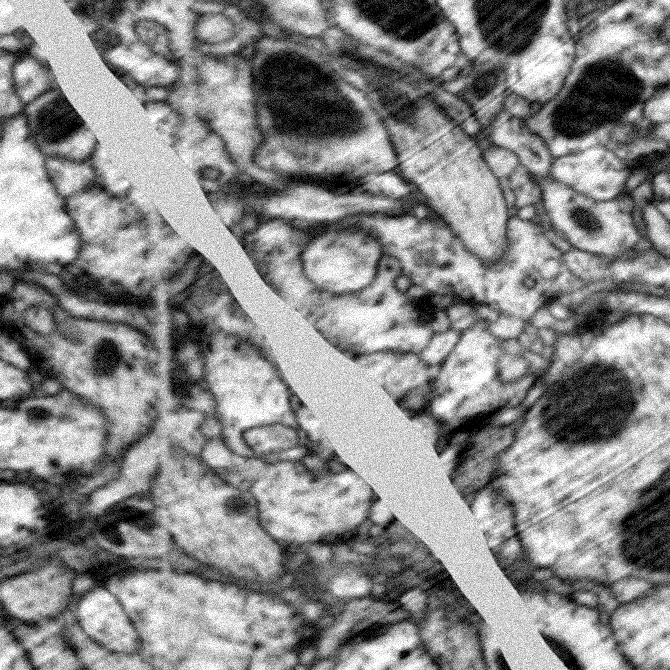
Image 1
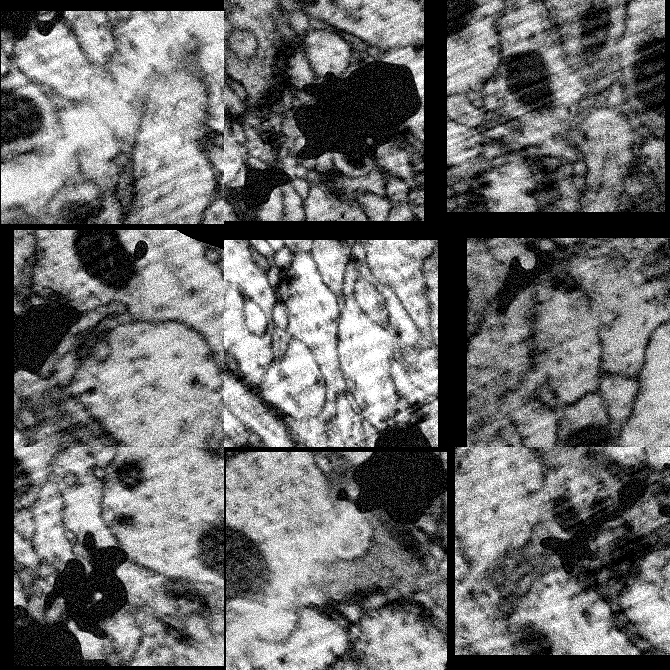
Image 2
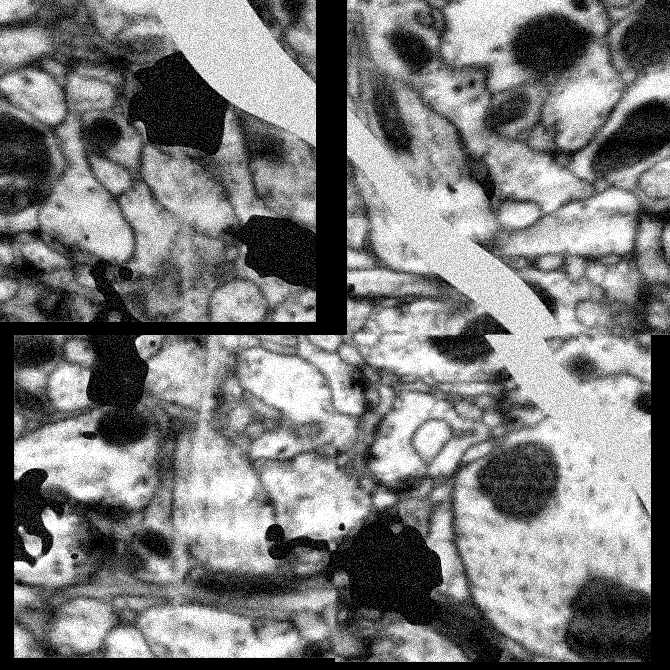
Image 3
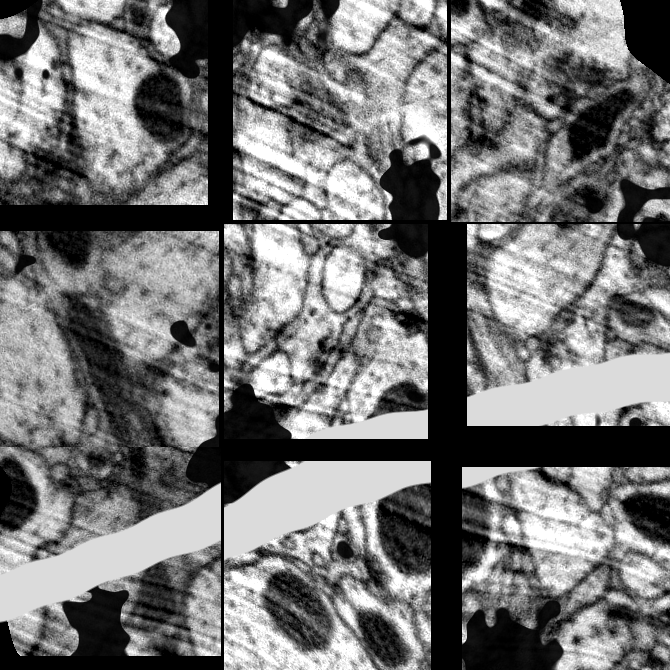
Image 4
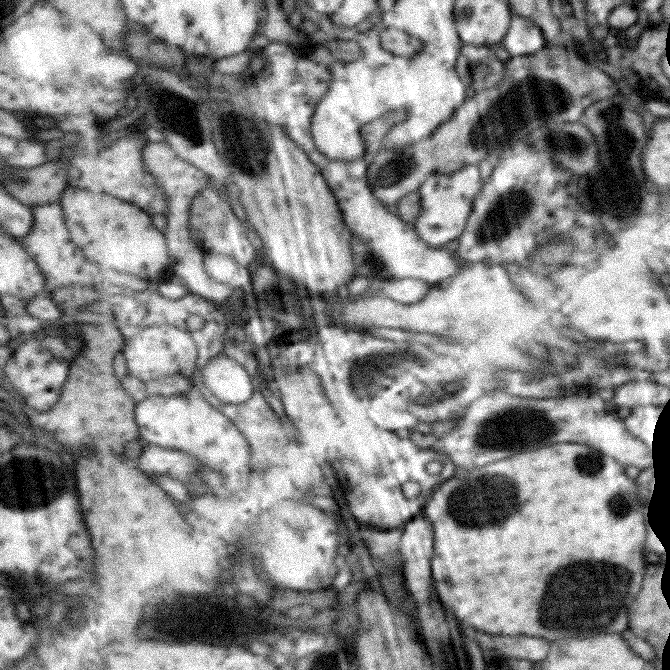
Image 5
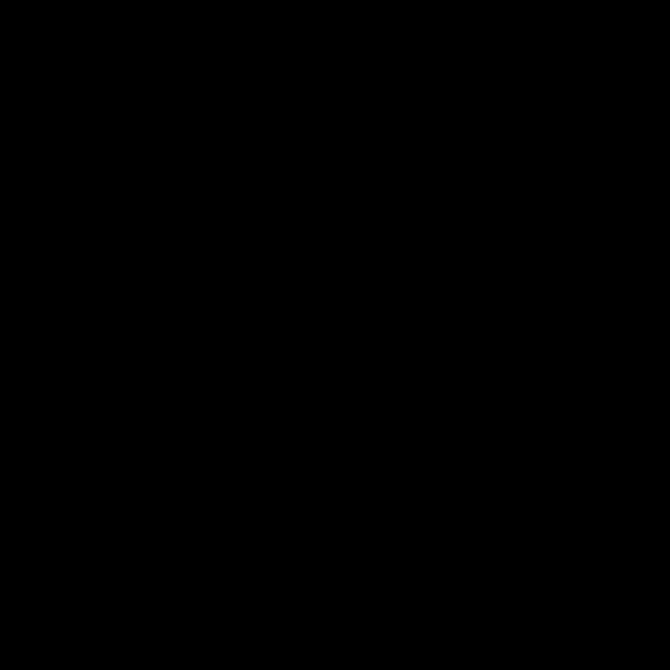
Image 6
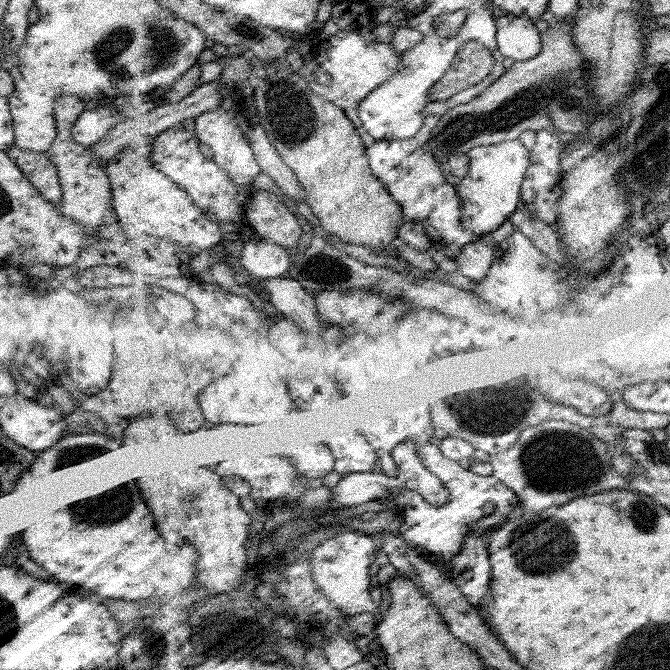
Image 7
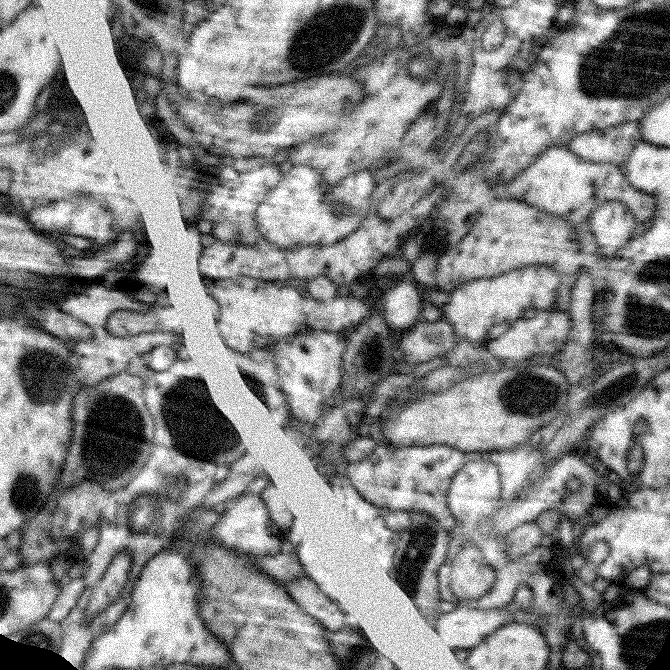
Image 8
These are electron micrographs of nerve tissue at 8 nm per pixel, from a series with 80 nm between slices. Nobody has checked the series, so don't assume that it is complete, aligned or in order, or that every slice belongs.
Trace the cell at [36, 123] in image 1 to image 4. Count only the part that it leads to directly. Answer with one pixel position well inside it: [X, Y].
[457, 16]

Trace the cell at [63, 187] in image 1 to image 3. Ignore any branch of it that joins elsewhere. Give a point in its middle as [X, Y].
[115, 179]

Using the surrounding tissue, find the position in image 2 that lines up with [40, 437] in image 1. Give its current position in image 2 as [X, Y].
[582, 641]

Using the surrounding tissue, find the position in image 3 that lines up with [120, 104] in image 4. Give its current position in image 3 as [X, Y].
[101, 459]

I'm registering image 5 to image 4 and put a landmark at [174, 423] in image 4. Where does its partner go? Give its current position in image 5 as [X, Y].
[292, 576]

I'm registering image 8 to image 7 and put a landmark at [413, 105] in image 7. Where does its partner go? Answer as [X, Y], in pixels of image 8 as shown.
[469, 509]

